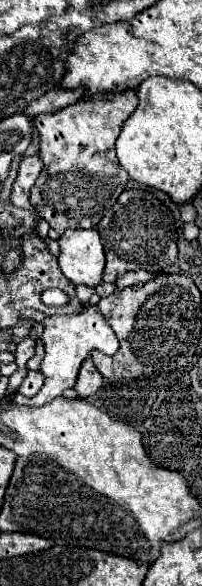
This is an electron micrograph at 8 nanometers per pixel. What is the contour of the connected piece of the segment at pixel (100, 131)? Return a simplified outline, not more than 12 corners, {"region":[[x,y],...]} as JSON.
{"region":[[135,89],[35,117],[31,189],[59,235],[95,229],[129,175],[115,139]]}

